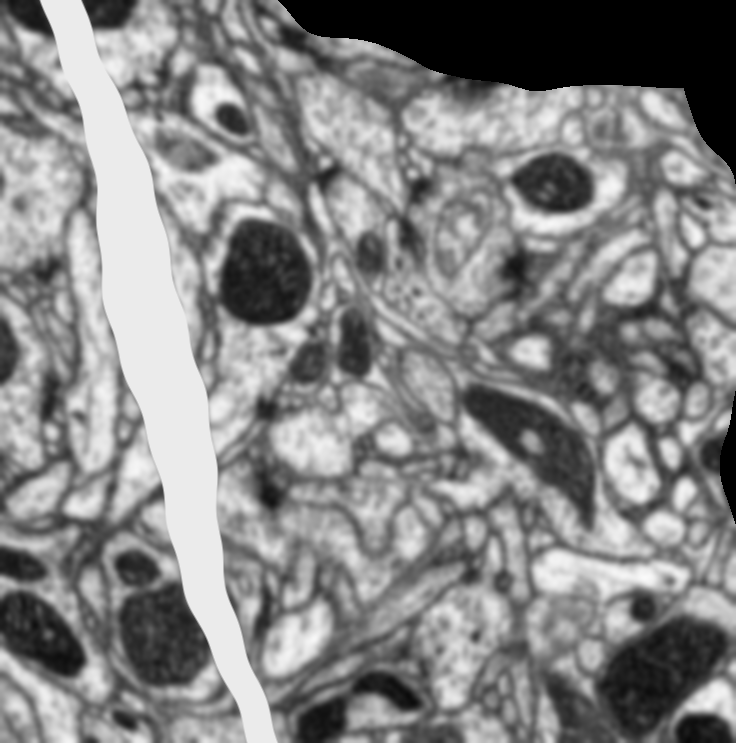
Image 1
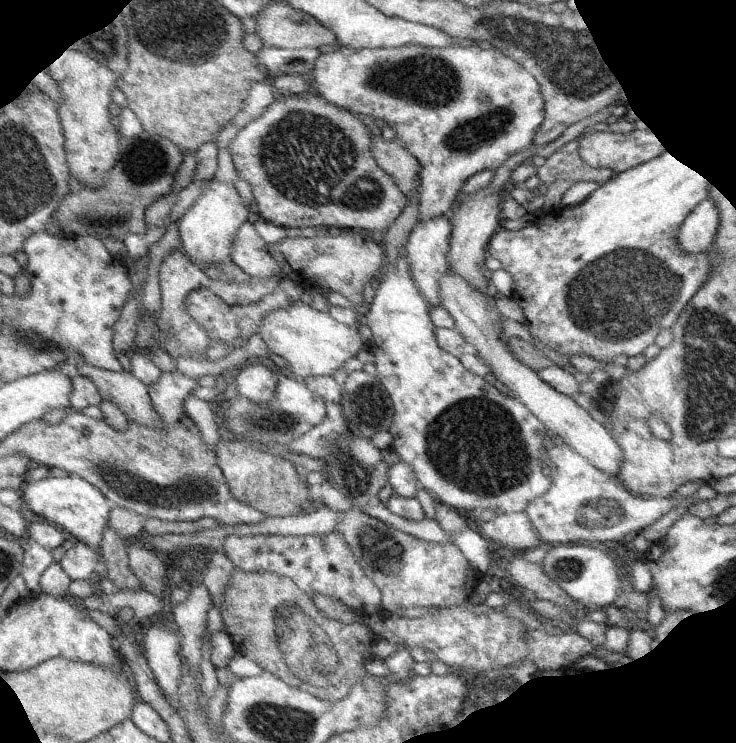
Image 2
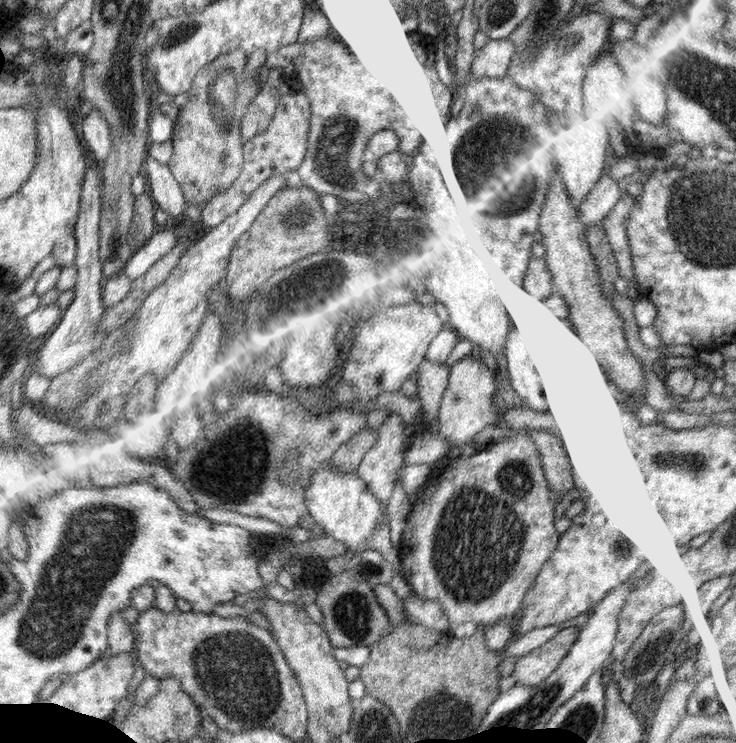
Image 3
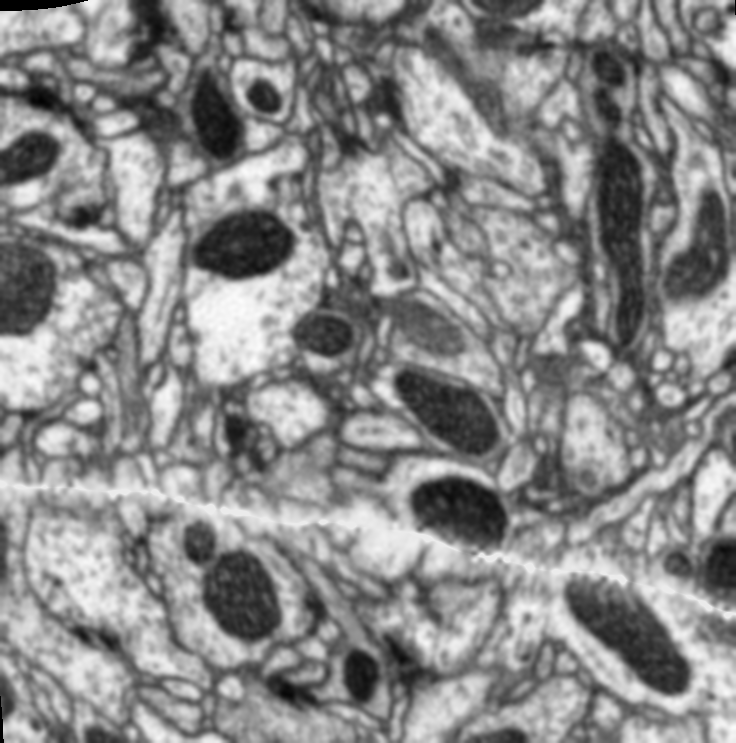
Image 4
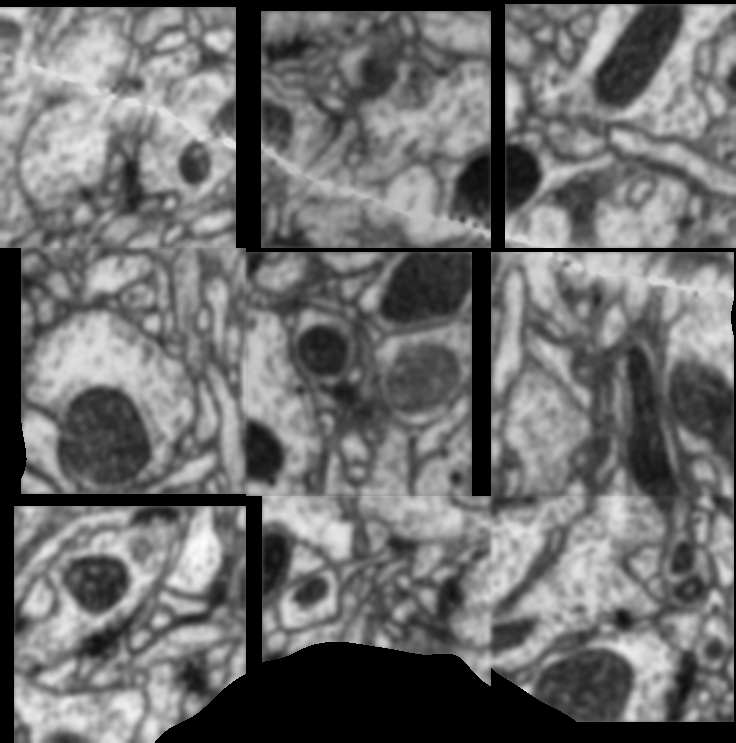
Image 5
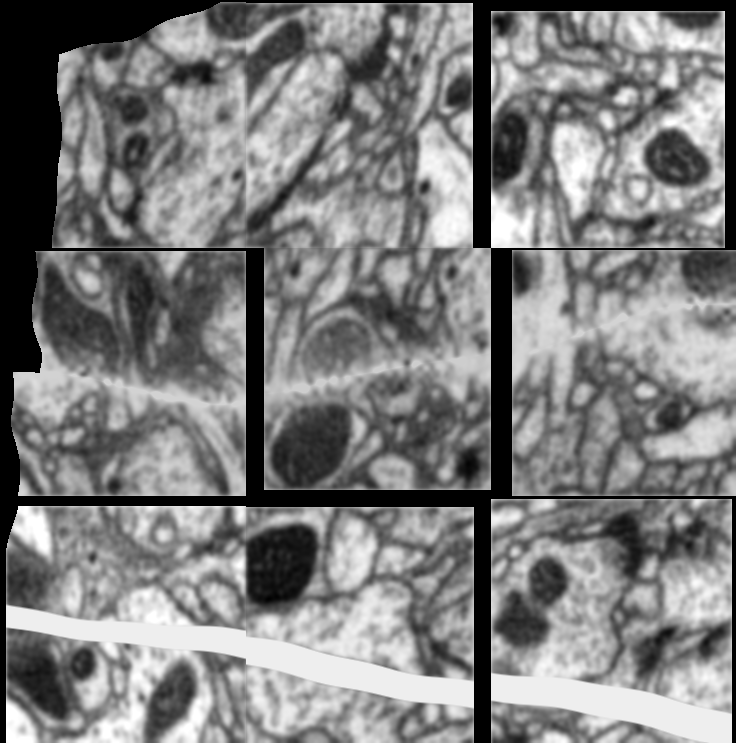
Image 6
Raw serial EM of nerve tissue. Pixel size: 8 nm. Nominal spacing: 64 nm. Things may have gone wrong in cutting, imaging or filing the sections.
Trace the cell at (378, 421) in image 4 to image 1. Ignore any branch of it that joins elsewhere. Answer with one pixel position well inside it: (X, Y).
(395, 442)

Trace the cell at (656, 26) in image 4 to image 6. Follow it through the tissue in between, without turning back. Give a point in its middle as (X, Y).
(72, 123)

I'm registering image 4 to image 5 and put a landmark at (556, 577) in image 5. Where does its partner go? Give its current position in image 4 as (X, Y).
(491, 99)

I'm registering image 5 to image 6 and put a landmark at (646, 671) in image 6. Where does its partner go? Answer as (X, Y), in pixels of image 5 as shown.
(138, 77)

